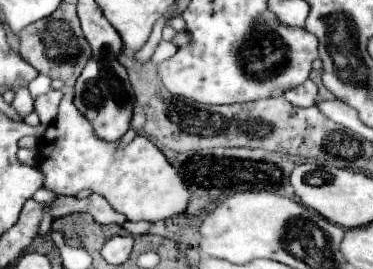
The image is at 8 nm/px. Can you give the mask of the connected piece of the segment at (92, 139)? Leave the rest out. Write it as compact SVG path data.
M66 91L62 101L60 101L60 111L54 123L50 123L44 131L44 135L40 137L40 163L38 163L38 171L44 175L44 189L54 191L56 195L76 195L78 191L92 191L100 197L104 197L118 213L126 215L130 221L160 221L160 219L168 219L174 217L182 211L186 211L188 205L188 187L182 181L182 177L178 175L178 171L168 163L168 159L162 155L162 151L146 137L138 135L134 137L126 147L120 147L118 141L110 143L100 139L90 121L76 109L74 105L74 95L72 91Z

